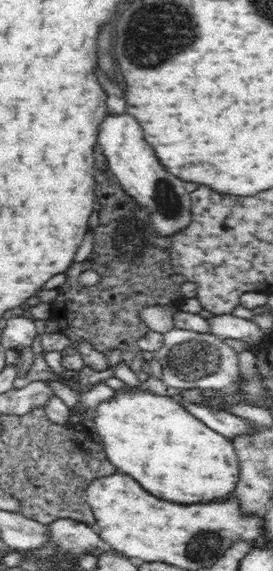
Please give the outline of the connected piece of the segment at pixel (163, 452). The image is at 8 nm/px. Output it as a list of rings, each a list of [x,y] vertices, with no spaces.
[[[130,387],[127,391],[117,391],[115,397],[101,403],[94,413],[93,422],[101,438],[102,451],[109,462],[118,471],[139,481],[141,487],[151,495],[171,503],[191,505],[219,501],[234,493],[240,476],[240,465],[232,442],[187,412],[178,397],[158,395],[149,390]]]

